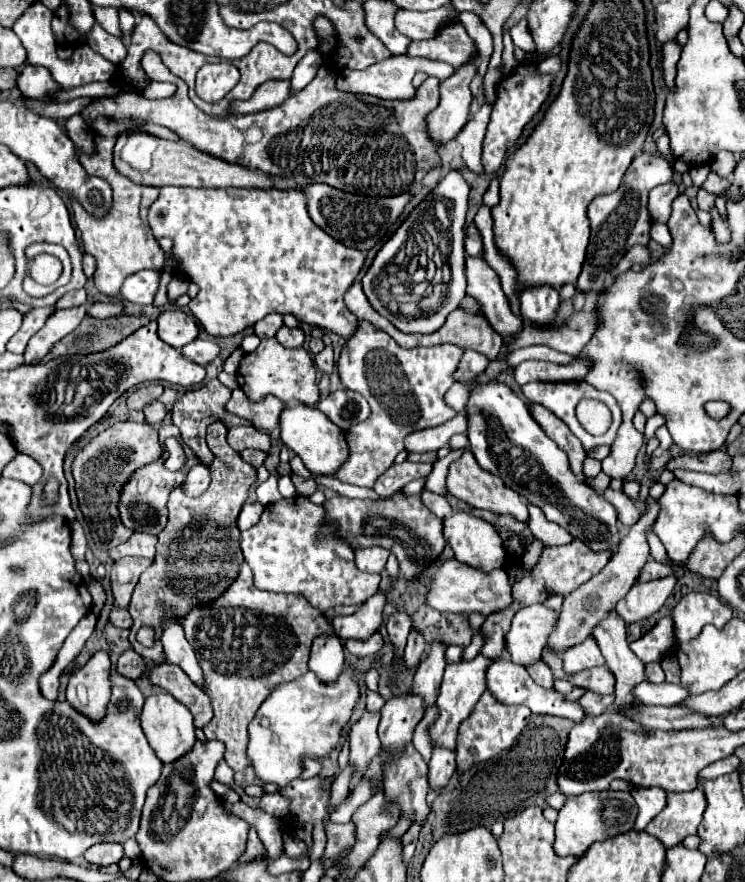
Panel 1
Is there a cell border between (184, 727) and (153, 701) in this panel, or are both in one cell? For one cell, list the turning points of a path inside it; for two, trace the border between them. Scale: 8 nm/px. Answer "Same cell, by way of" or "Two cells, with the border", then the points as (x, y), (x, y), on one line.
Same cell, by way of (183, 726), (158, 717)

